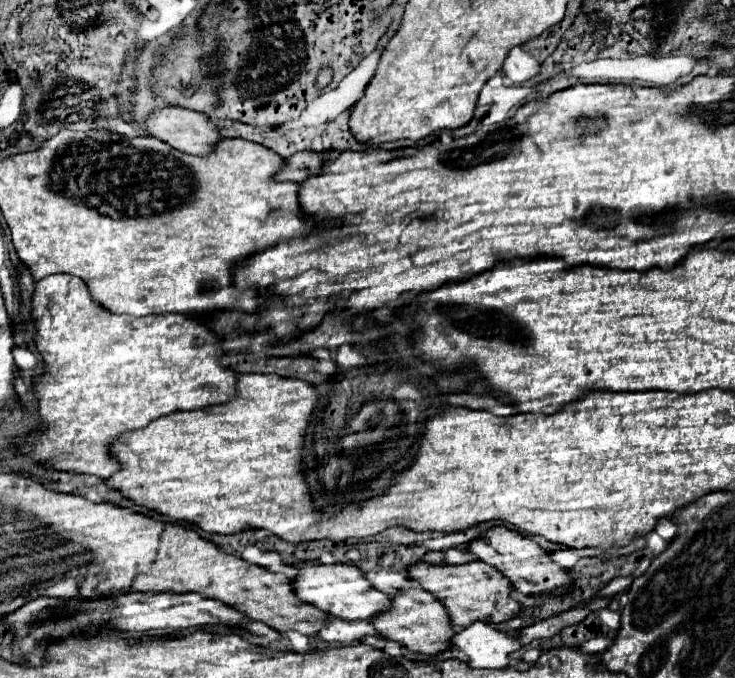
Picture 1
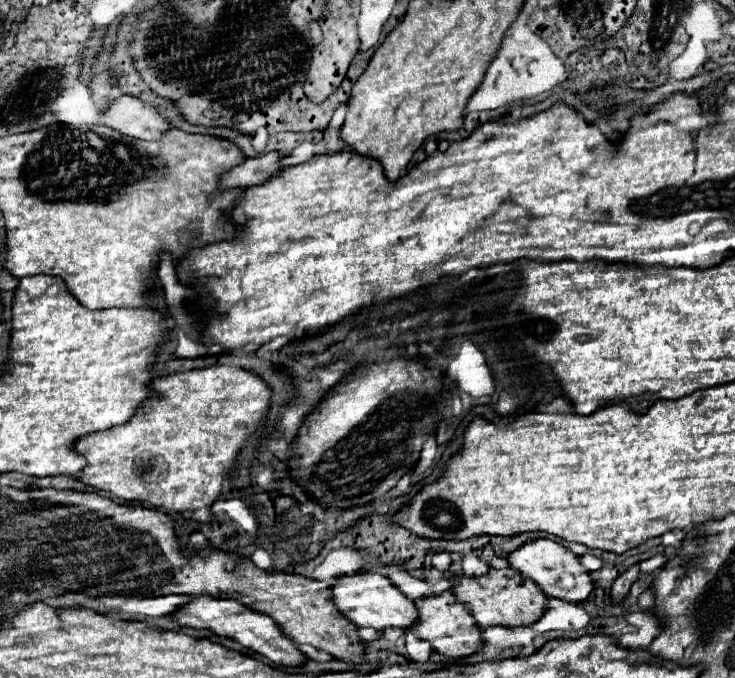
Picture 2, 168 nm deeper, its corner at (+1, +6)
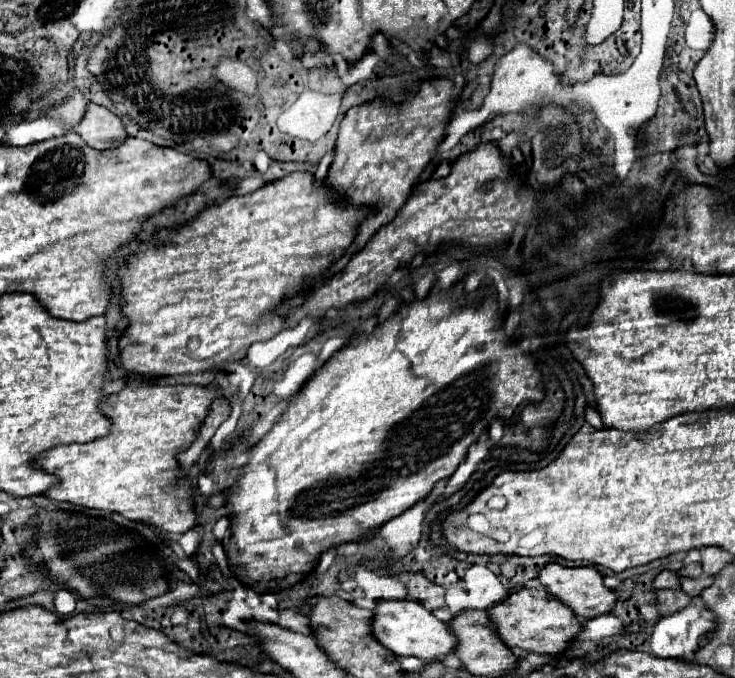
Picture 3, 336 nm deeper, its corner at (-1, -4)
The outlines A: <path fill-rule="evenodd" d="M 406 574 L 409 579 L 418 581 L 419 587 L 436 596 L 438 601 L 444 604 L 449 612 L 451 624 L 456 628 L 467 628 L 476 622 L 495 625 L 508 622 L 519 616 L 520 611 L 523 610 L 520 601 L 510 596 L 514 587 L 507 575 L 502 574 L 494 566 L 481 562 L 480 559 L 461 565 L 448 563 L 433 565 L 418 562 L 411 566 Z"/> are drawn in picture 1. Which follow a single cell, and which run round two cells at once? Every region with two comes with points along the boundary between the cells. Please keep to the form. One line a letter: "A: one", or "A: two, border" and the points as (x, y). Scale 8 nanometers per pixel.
A: one

